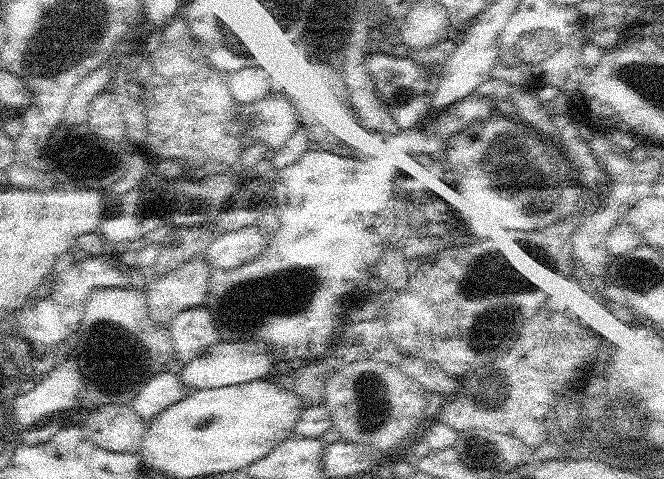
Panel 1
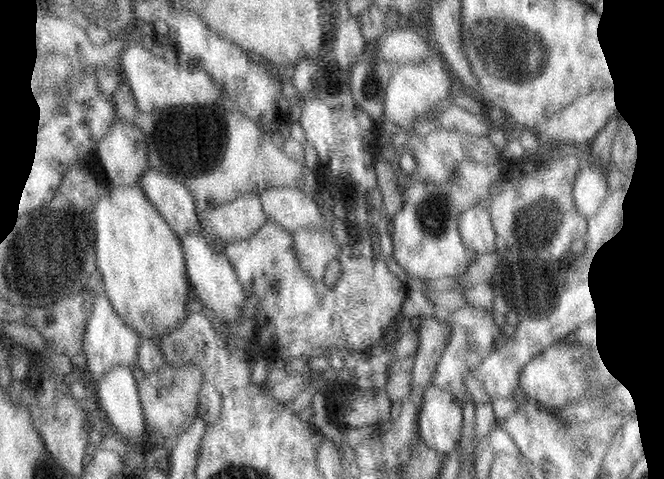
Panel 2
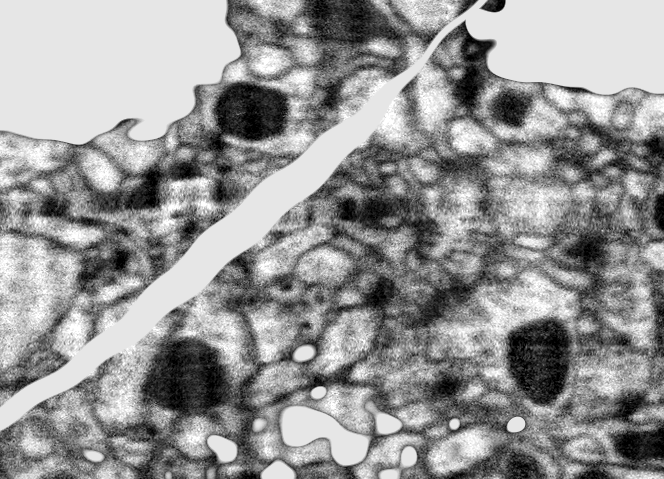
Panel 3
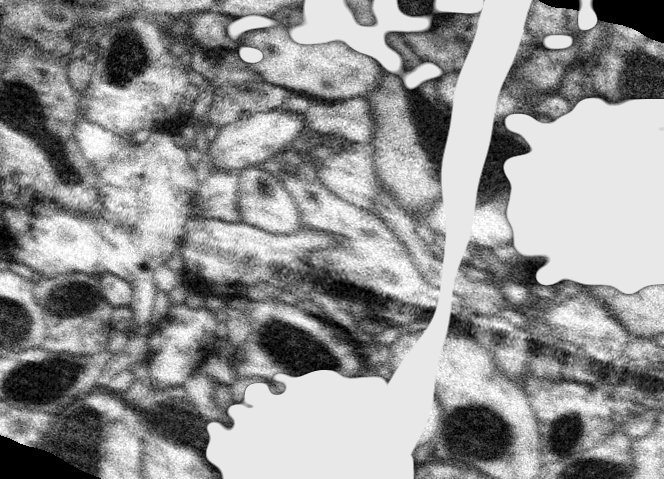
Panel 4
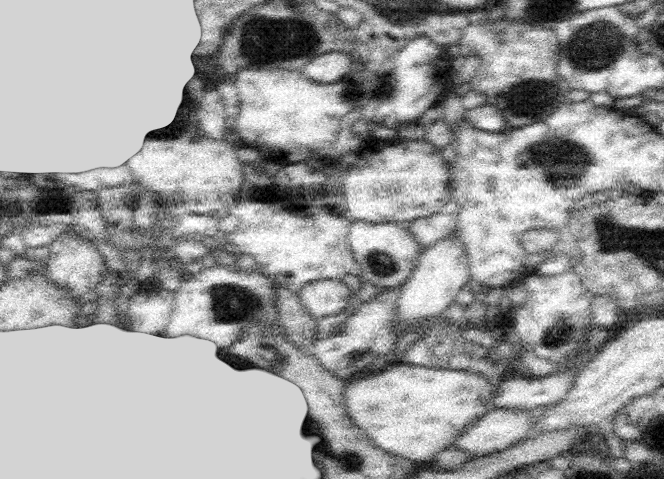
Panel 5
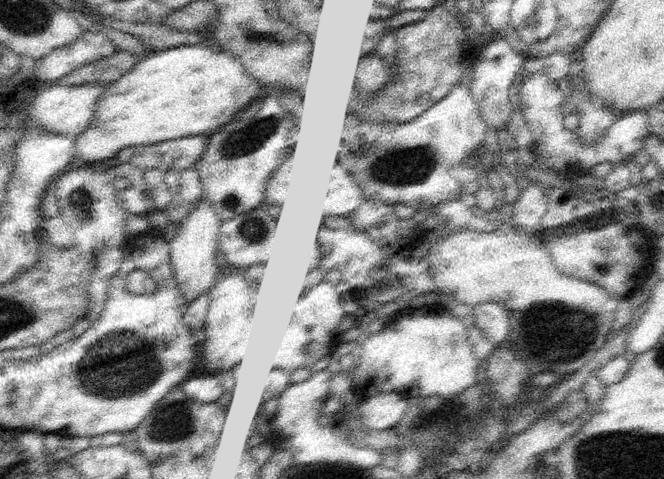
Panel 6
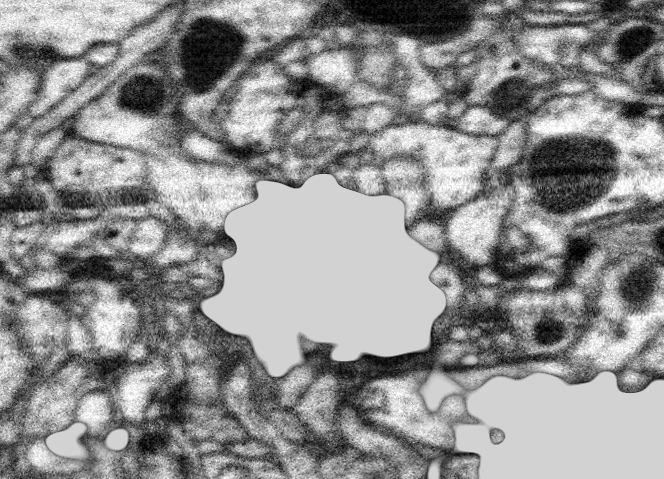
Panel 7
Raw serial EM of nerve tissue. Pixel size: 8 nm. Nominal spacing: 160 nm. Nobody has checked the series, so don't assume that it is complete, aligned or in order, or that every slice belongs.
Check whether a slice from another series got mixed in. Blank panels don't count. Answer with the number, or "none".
none

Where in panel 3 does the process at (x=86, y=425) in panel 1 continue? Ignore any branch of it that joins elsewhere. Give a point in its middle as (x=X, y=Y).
(x=199, y=438)

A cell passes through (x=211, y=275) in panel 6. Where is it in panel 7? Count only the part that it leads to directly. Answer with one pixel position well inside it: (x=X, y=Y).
(x=474, y=231)

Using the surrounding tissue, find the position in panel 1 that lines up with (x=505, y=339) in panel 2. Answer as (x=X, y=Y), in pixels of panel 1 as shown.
(x=386, y=43)

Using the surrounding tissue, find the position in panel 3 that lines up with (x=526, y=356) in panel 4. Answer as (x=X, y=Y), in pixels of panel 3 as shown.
(x=88, y=192)

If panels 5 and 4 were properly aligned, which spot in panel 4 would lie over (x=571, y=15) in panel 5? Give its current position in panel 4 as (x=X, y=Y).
(x=11, y=364)

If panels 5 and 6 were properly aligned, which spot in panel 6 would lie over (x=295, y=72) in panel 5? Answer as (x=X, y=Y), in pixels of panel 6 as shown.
(x=418, y=396)

